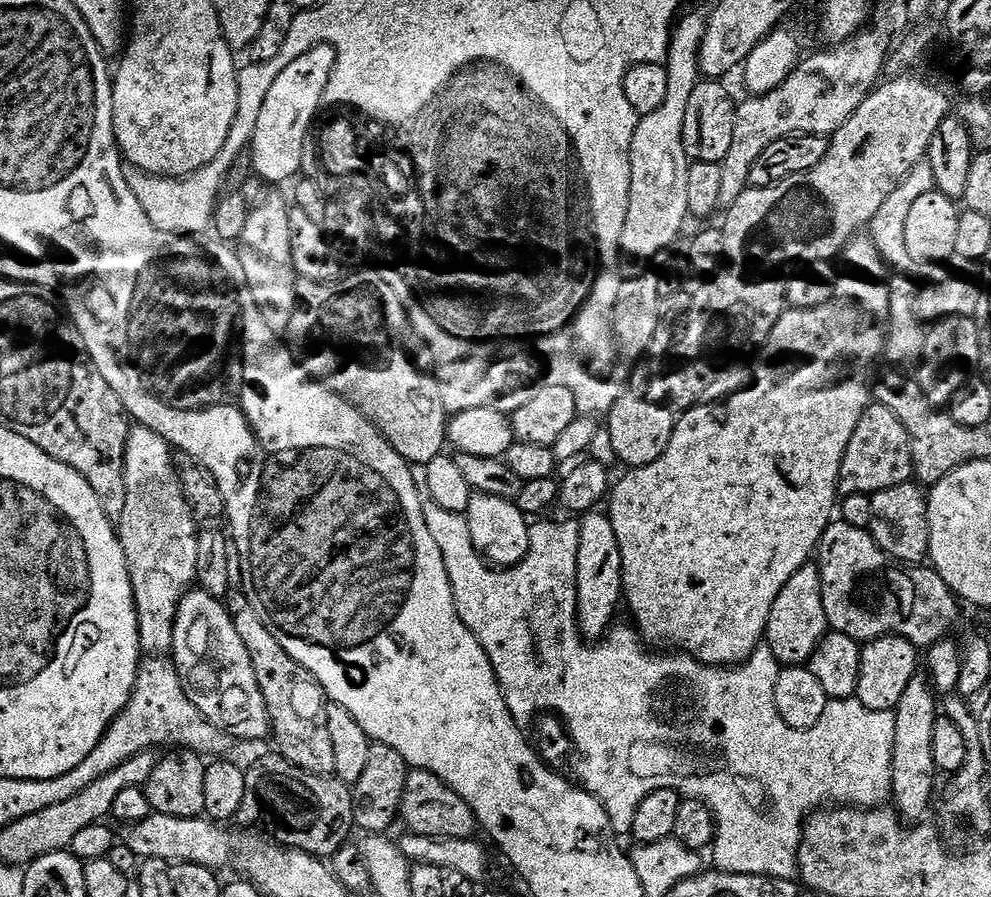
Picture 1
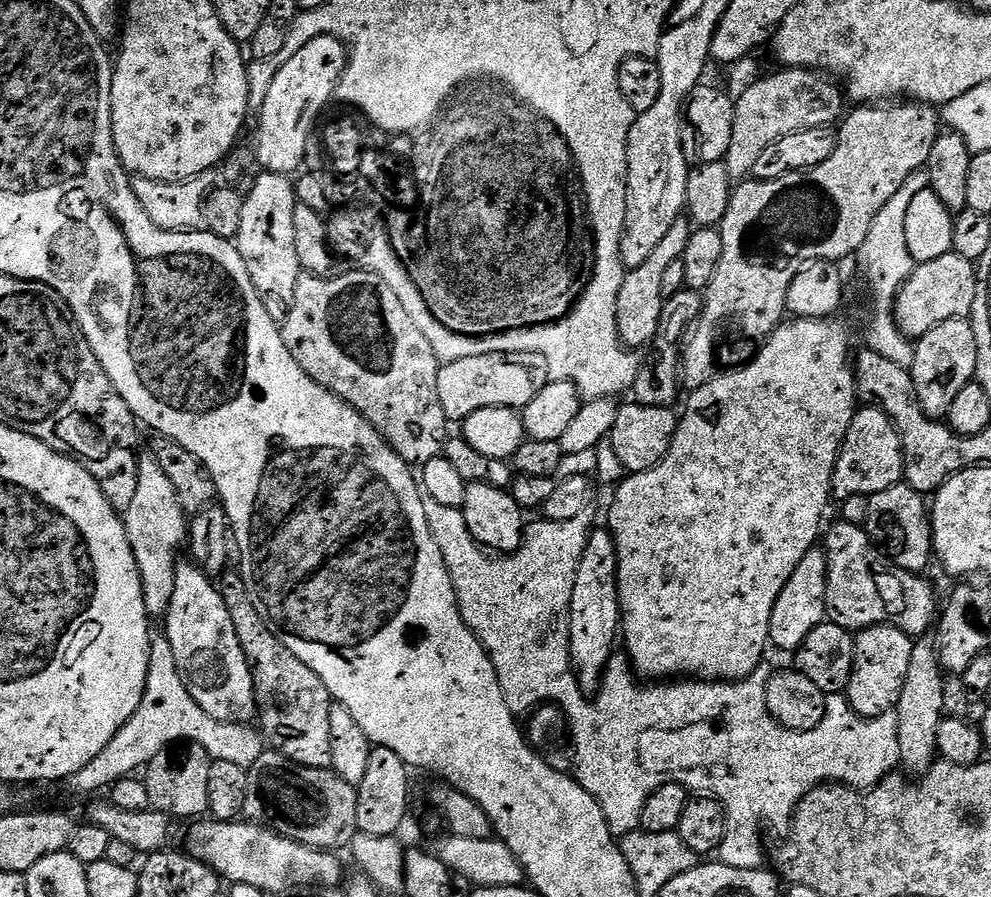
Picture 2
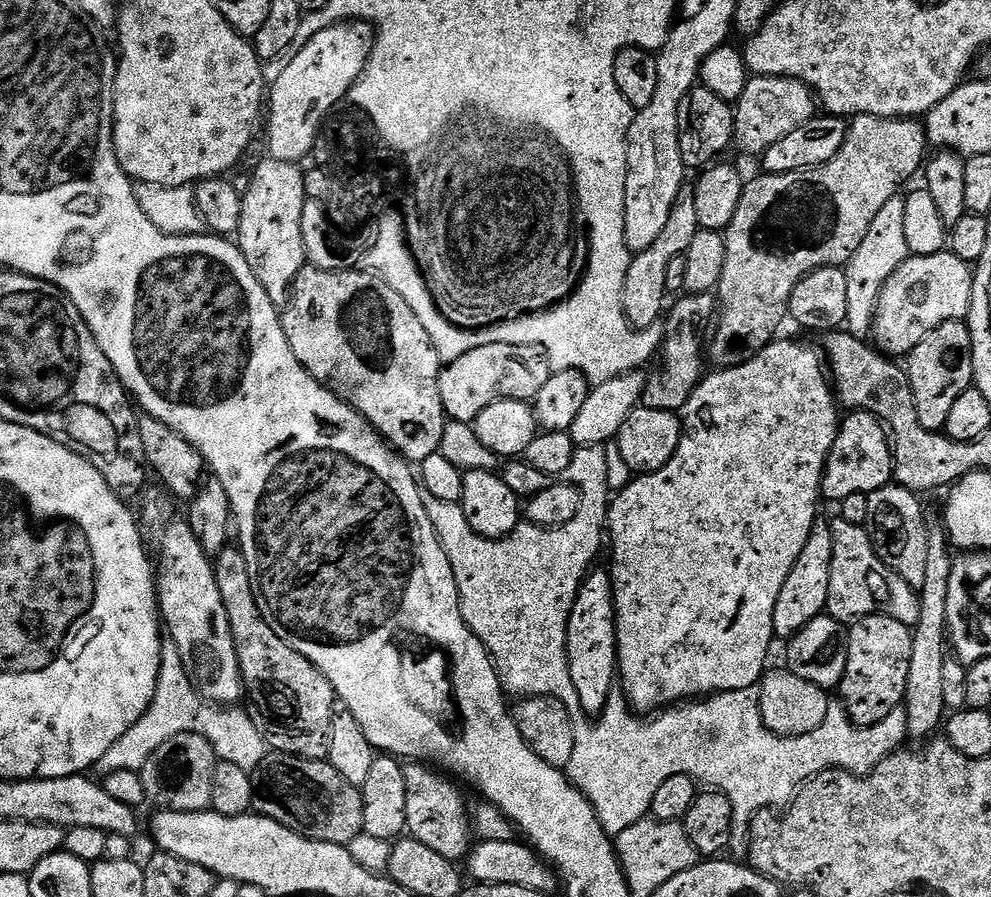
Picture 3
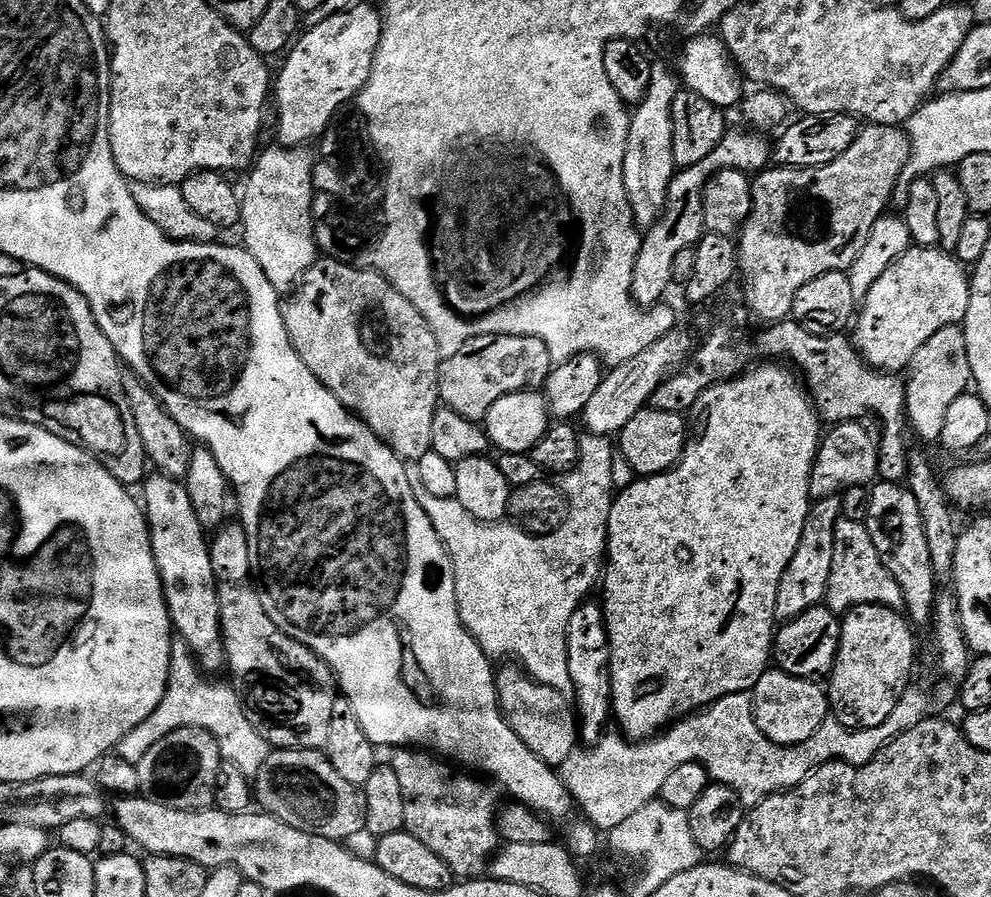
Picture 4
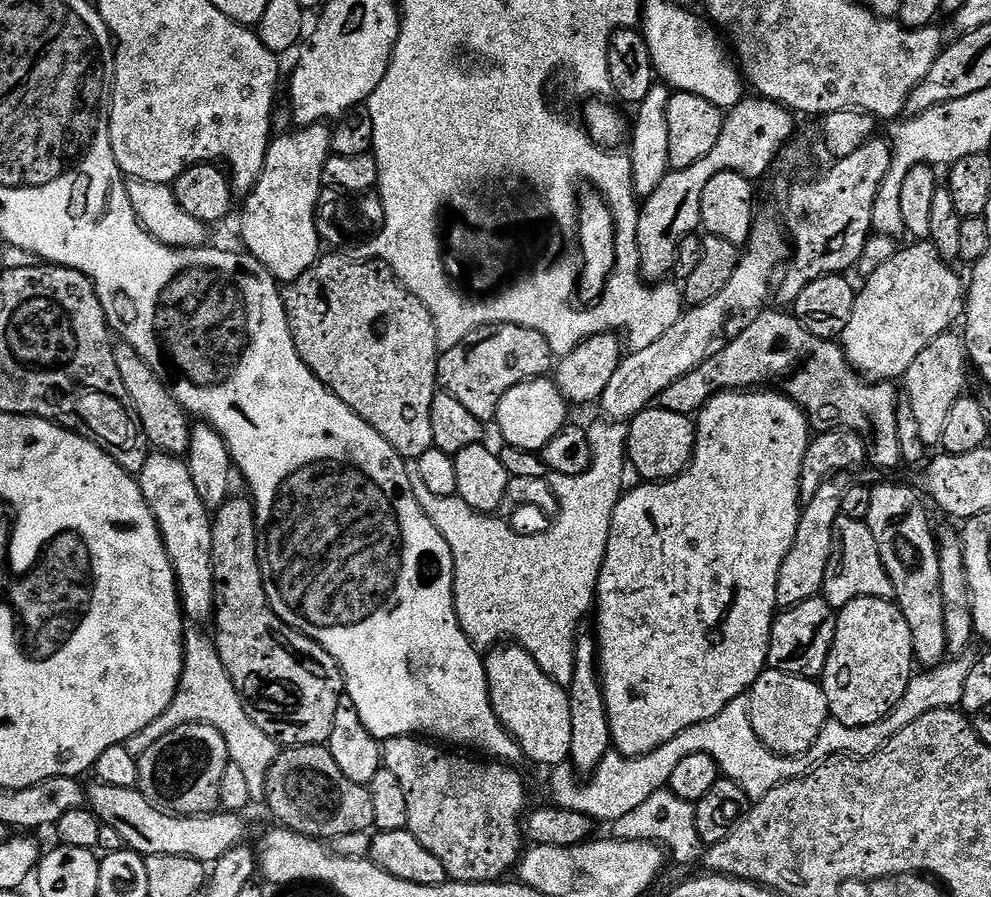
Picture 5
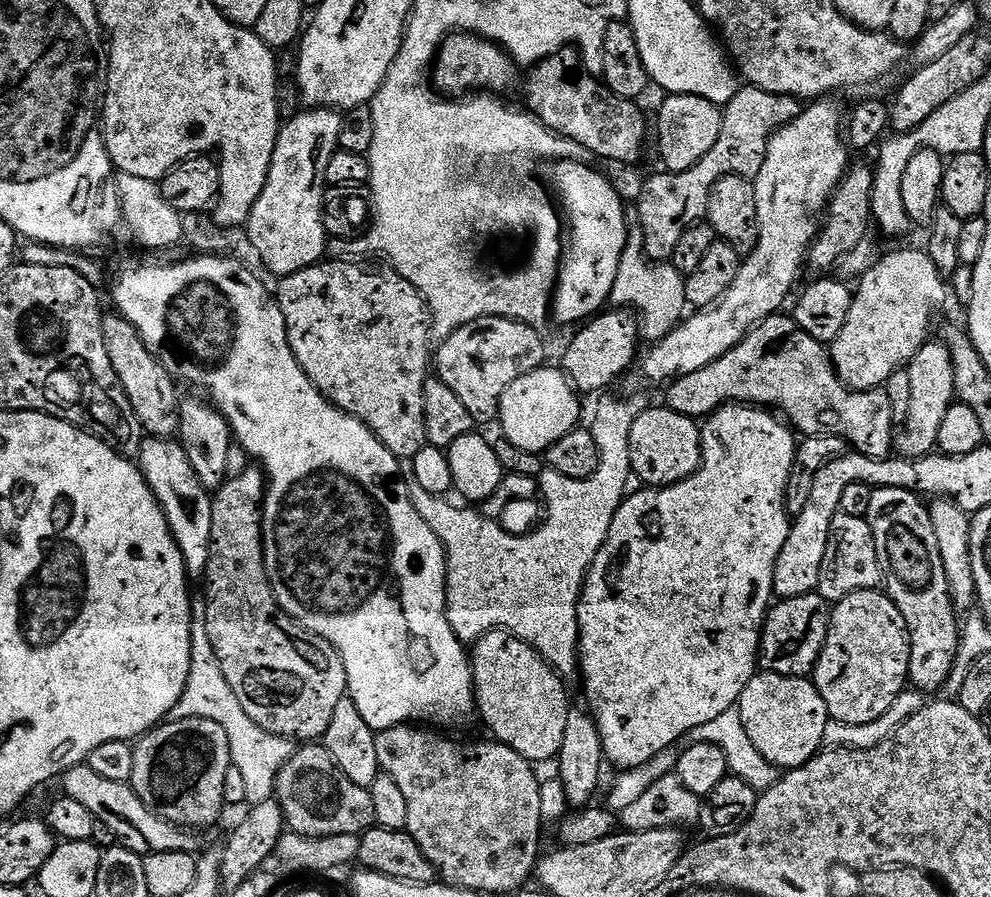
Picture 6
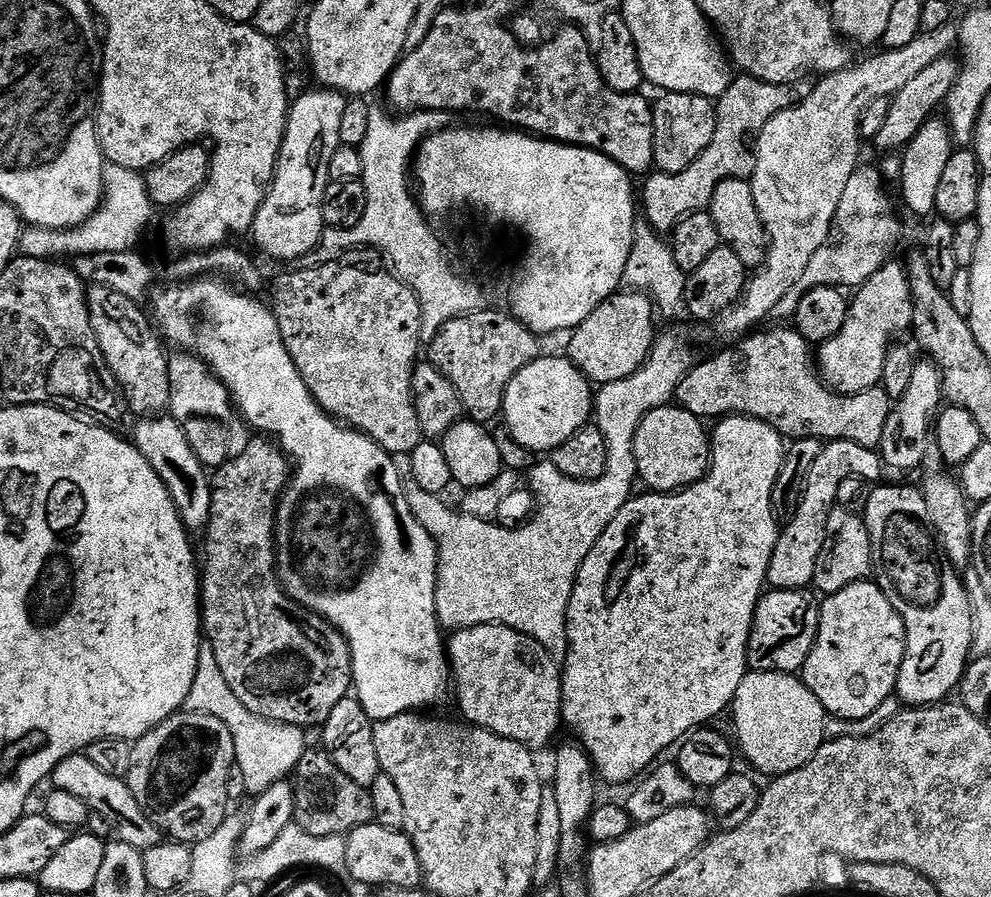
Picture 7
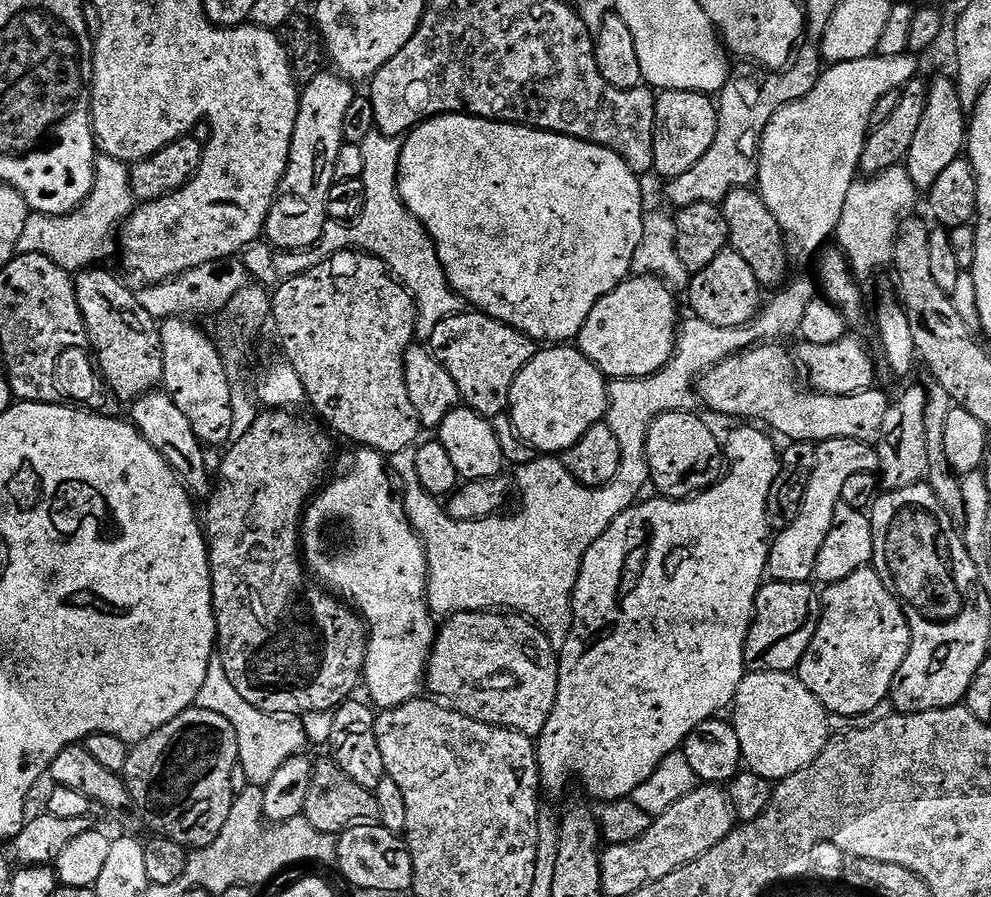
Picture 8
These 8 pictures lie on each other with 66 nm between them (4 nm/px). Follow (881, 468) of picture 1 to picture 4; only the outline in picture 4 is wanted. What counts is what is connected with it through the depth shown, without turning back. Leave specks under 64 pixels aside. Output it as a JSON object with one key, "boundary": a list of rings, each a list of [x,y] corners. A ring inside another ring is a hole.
{"boundary":[[[851,420],[831,425],[823,433],[820,448],[814,458],[814,470],[810,474],[813,501],[827,496],[840,496],[850,488],[871,485],[879,477],[880,446],[877,437],[873,433],[871,436],[864,426],[859,420]]]}

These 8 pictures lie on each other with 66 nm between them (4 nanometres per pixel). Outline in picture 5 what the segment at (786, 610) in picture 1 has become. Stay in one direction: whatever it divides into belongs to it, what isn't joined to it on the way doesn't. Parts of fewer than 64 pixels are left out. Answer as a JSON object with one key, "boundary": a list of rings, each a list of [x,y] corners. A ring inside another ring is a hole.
{"boundary":[[[833,478],[818,486],[818,494],[803,505],[798,522],[798,534],[794,534],[794,546],[790,546],[790,554],[786,554],[786,562],[782,562],[782,570],[778,570],[778,590],[776,591],[776,607],[783,610],[793,608],[810,598],[821,595],[824,591],[826,566],[832,549],[834,522],[842,510],[842,498],[846,487],[843,479]]]}

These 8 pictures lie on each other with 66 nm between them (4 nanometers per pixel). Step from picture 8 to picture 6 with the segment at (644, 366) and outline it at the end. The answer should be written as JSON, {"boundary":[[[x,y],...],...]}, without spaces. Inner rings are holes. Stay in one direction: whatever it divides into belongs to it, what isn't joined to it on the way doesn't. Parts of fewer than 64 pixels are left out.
{"boundary":[[[628,310],[601,311],[579,329],[580,333],[568,344],[564,352],[562,371],[572,381],[577,393],[603,393],[636,360],[636,343],[641,343],[637,317]]]}

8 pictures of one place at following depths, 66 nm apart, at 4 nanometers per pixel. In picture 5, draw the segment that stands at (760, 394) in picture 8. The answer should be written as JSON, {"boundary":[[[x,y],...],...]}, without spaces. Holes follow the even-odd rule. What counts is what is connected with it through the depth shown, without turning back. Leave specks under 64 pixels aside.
{"boundary":[[[761,310],[747,321],[748,325],[744,328],[744,333],[741,336],[736,336],[728,345],[725,343],[723,347],[712,353],[706,362],[702,362],[702,366],[698,366],[694,370],[690,370],[690,374],[686,374],[682,378],[678,378],[678,382],[674,382],[670,386],[666,386],[666,390],[662,390],[658,404],[659,407],[670,410],[674,414],[682,414],[683,416],[695,417],[700,409],[704,407],[706,401],[711,396],[717,396],[720,392],[735,392],[737,390],[752,390],[757,386],[764,386],[769,380],[769,385],[779,386],[784,395],[790,397],[797,406],[804,409],[804,415],[808,418],[808,423],[817,433],[833,432],[836,428],[843,428],[845,432],[859,432],[864,437],[868,445],[868,458],[867,463],[873,464],[876,468],[896,468],[901,467],[902,461],[900,459],[900,447],[898,446],[898,410],[896,409],[896,398],[898,395],[897,389],[892,388],[893,385],[888,382],[873,382],[860,373],[855,372],[850,366],[850,362],[846,358],[843,347],[836,340],[827,340],[826,338],[818,338],[814,334],[810,334],[810,330],[806,330],[802,325],[797,322],[795,315],[788,310],[780,310],[784,312],[768,312],[769,310]]]}

